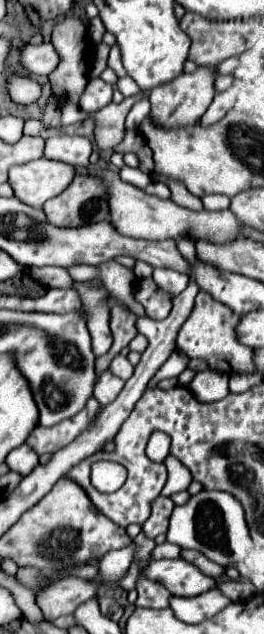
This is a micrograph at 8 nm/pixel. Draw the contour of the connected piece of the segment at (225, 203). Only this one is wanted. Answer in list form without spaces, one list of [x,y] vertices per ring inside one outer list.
[[[205,195],[201,201],[207,211],[221,211],[229,207],[229,199],[223,195]]]

